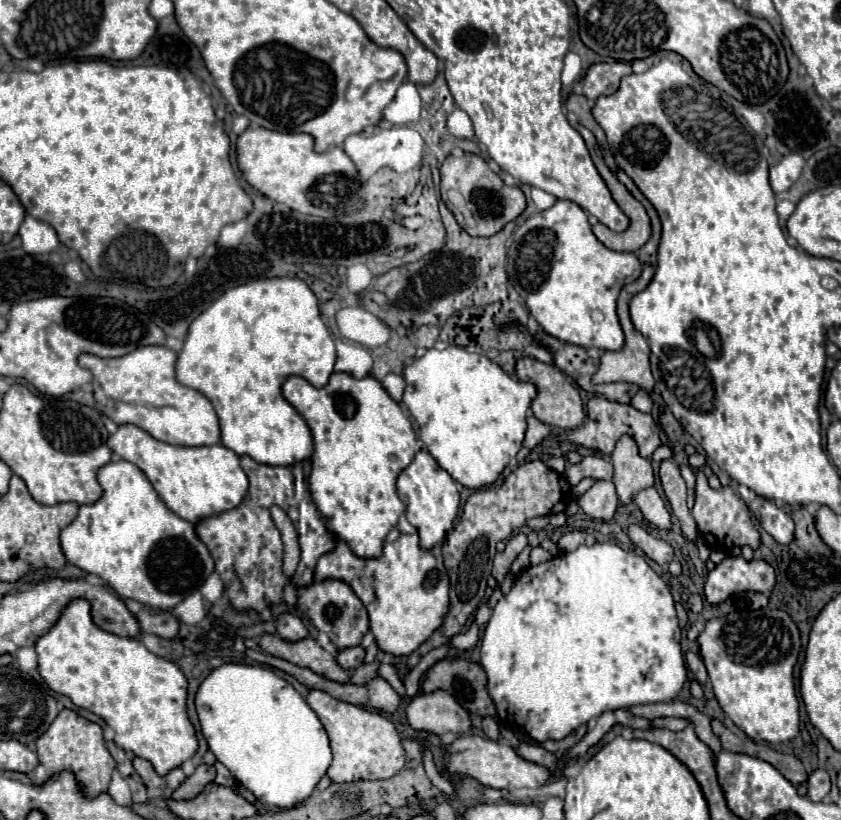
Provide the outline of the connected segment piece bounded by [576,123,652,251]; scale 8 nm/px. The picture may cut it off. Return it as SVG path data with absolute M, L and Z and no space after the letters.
M576 125L578 133L582 135L582 139L586 141L588 145L588 151L590 151L590 157L598 169L598 173L602 175L604 183L608 185L614 201L618 203L618 207L626 213L626 217L630 219L630 227L624 231L624 233L614 233L610 231L608 227L602 227L602 225L596 225L594 227L594 235L608 247L608 249L614 249L614 251L638 251L648 239L650 239L650 219L642 207L642 203L638 203L630 193L628 189L616 179L616 175L606 167L604 159L602 159L602 153L600 153L600 147L596 145L596 139L594 135L584 127L584 125Z

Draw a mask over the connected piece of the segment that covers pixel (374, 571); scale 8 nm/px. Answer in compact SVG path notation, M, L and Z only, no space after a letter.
M400 535L394 543L384 543L382 557L378 559L362 559L350 551L344 541L338 541L332 553L320 557L314 573L316 581L324 579L340 579L346 581L354 593L364 603L368 617L370 617L370 631L374 633L376 645L390 655L410 655L416 651L444 621L448 611L448 575L444 565L440 565L428 551L418 547L418 535Z

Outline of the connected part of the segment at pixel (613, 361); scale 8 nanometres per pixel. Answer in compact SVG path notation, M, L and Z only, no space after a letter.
M644 263L644 269L640 273L640 277L632 283L628 283L620 297L618 297L618 317L620 317L620 325L624 329L624 337L626 337L626 343L622 349L618 351L604 351L602 353L602 359L600 359L600 369L596 373L596 377L592 381L596 383L614 383L614 381L628 381L628 383L636 383L638 387L644 387L648 391L652 391L654 387L654 379L652 379L652 373L650 373L650 361L648 361L648 355L650 355L650 347L648 347L648 341L644 339L642 333L638 333L630 321L630 313L628 313L628 305L630 305L630 299L640 293L642 289L646 289L646 285L650 283L654 275L654 265L652 263Z

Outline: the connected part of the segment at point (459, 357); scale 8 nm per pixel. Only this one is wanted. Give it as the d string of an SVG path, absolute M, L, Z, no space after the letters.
M454 345L446 347L444 351L428 349L426 355L414 359L404 369L404 381L406 389L402 403L416 419L420 427L420 439L428 447L430 455L438 461L438 465L466 489L476 491L480 487L492 485L510 463L510 457L514 457L522 447L526 431L526 411L536 395L536 387L532 383L512 379L486 355L466 353L462 347Z

